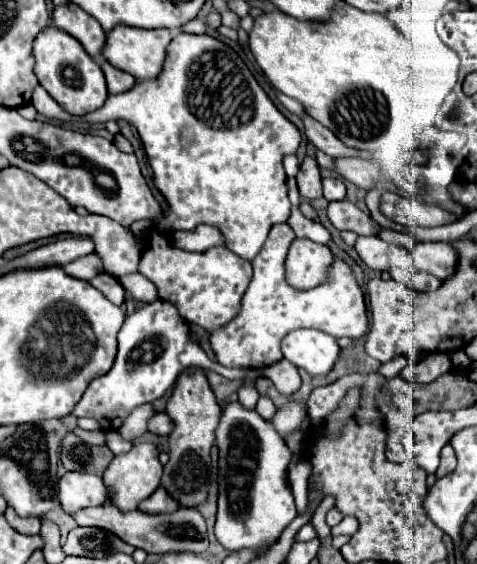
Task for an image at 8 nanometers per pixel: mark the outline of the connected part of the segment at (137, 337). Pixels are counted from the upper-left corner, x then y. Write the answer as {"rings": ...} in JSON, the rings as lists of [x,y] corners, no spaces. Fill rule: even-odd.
{"rings":[[[156,300],[152,304],[142,306],[134,314],[126,316],[126,322],[118,334],[118,356],[116,356],[112,370],[106,376],[100,376],[88,384],[82,400],[76,404],[72,414],[78,418],[88,416],[88,418],[98,420],[102,430],[110,430],[110,428],[118,430],[122,420],[136,406],[142,406],[146,402],[154,402],[160,396],[164,396],[168,392],[168,388],[174,386],[178,374],[190,366],[210,368],[228,380],[252,380],[252,378],[258,380],[264,376],[260,370],[224,368],[218,362],[210,360],[206,356],[206,352],[192,340],[188,322],[184,322],[184,318],[180,318],[176,306],[172,306],[170,302],[164,302],[164,300]],[[150,338],[154,338],[154,360],[150,360],[150,364],[146,364],[146,362],[130,364],[132,354],[138,352],[138,348],[142,344],[146,344]]]}

